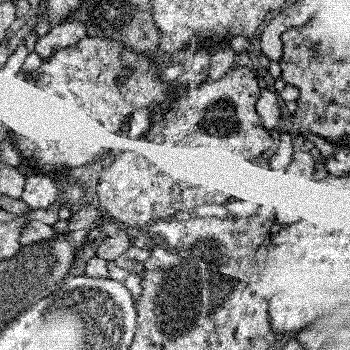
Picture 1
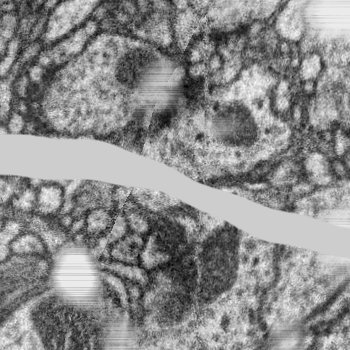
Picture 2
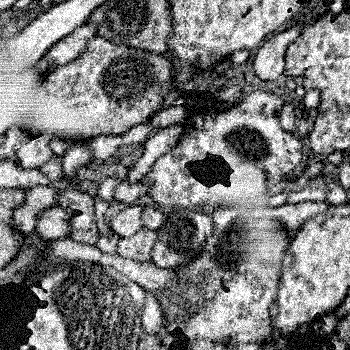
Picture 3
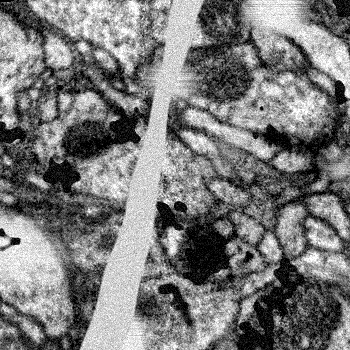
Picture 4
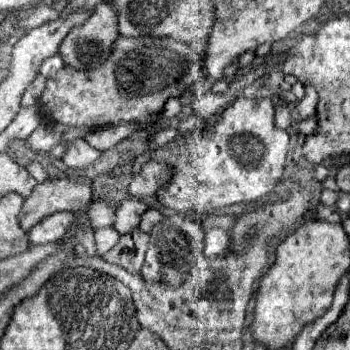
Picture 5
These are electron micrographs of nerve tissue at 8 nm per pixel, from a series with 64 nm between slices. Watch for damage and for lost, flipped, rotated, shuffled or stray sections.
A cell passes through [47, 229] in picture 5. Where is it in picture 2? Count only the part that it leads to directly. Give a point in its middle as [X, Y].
[28, 244]

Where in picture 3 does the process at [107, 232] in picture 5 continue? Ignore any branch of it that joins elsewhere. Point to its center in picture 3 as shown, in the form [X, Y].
[108, 244]

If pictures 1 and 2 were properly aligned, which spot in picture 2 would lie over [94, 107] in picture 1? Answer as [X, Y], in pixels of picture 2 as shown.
[103, 106]

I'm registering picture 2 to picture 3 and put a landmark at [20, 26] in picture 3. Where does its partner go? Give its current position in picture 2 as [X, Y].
[30, 24]

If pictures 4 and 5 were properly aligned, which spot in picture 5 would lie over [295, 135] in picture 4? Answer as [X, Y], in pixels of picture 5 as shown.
[74, 127]

